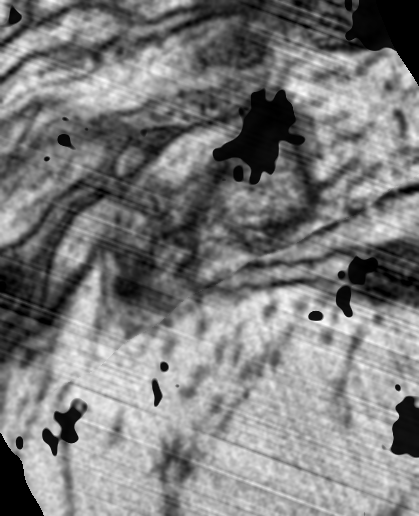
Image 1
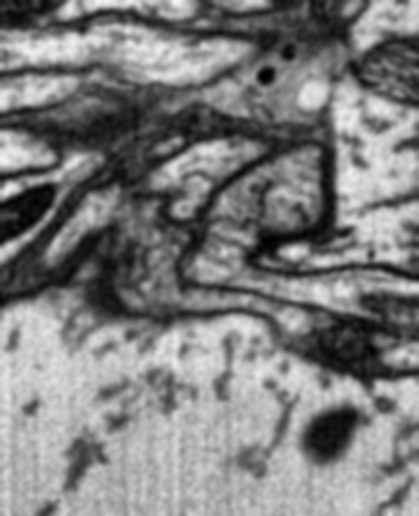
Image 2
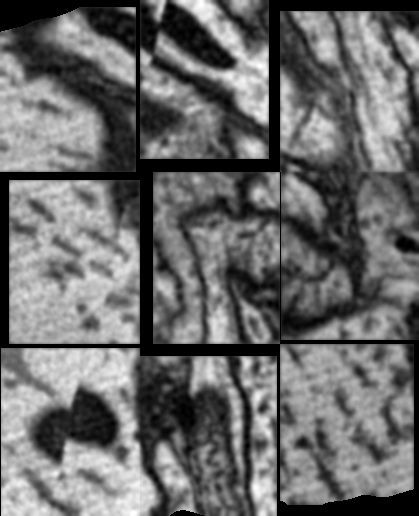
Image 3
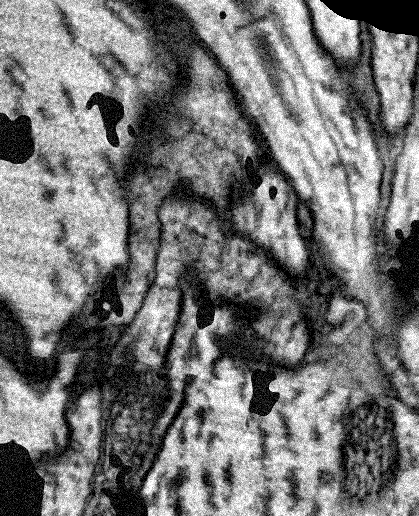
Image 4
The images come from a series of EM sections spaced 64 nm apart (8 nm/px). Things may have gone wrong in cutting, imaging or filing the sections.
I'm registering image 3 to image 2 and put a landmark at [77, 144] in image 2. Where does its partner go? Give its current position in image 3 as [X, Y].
[284, 96]

